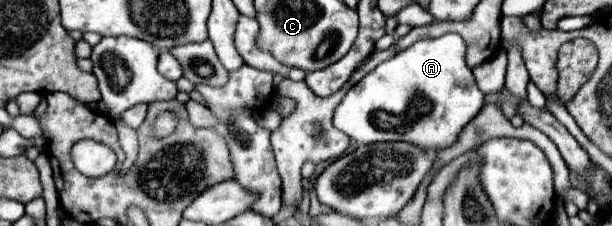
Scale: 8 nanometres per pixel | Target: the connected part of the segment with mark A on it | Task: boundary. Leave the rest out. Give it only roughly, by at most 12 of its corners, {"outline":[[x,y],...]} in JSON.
{"outline":[[463,38],[415,42],[335,110],[359,144],[449,148],[483,106]]}

